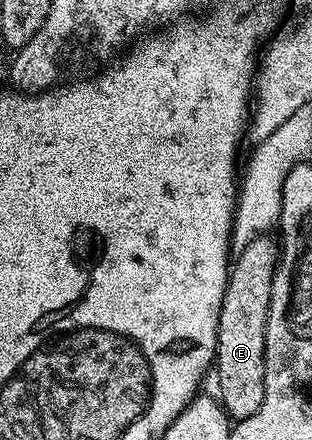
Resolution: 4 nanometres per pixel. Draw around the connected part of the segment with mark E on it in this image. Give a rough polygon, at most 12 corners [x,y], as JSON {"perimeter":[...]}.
{"perimeter":[[276,243],[241,248],[212,367],[234,421],[264,401]]}

